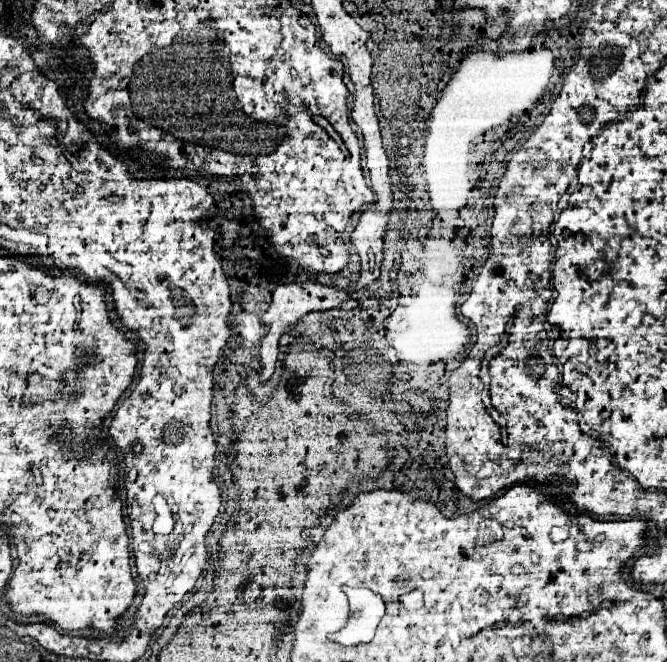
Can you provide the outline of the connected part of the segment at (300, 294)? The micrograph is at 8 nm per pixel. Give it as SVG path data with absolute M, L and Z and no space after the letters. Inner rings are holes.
M288 283L288 285L278 285L272 291L272 301L270 301L270 309L264 313L262 317L262 325L266 327L266 337L262 339L262 347L260 347L260 363L262 363L262 381L270 379L274 365L276 365L276 357L278 357L278 339L284 331L292 329L294 323L310 313L310 311L320 311L320 309L334 309L342 303L342 299L346 299L350 295L350 291L336 291L336 287L324 287L318 283Z

